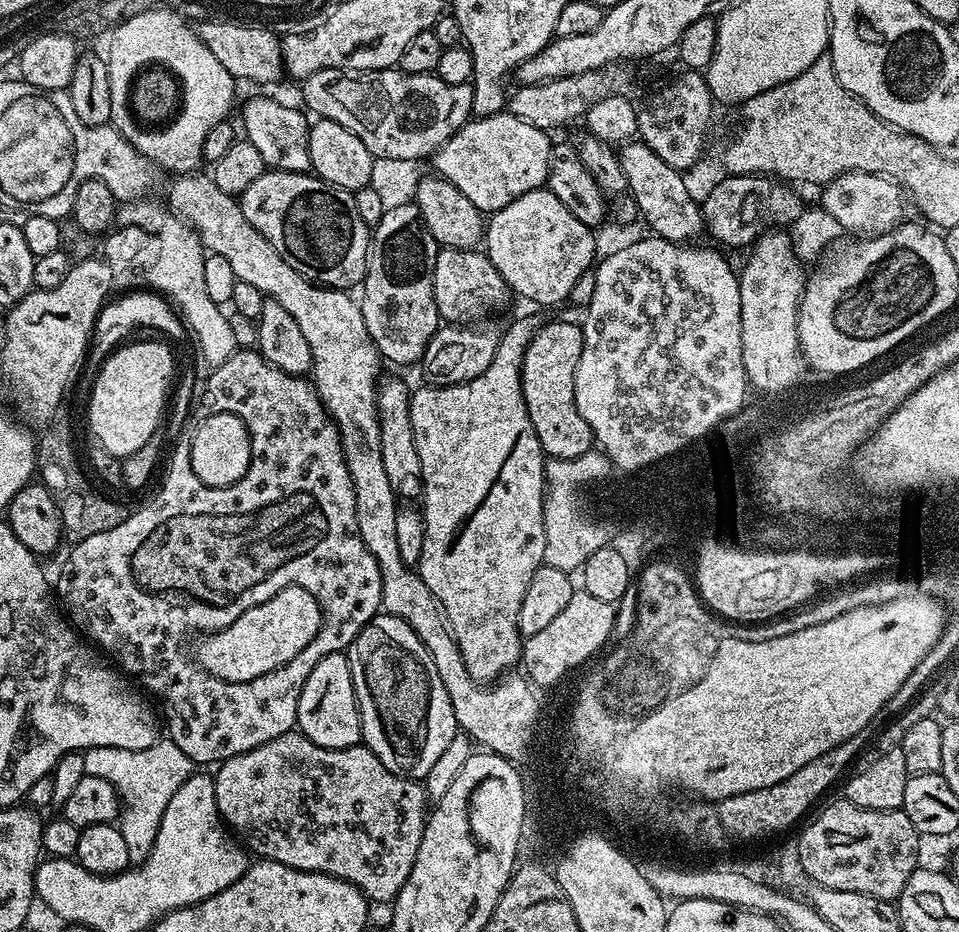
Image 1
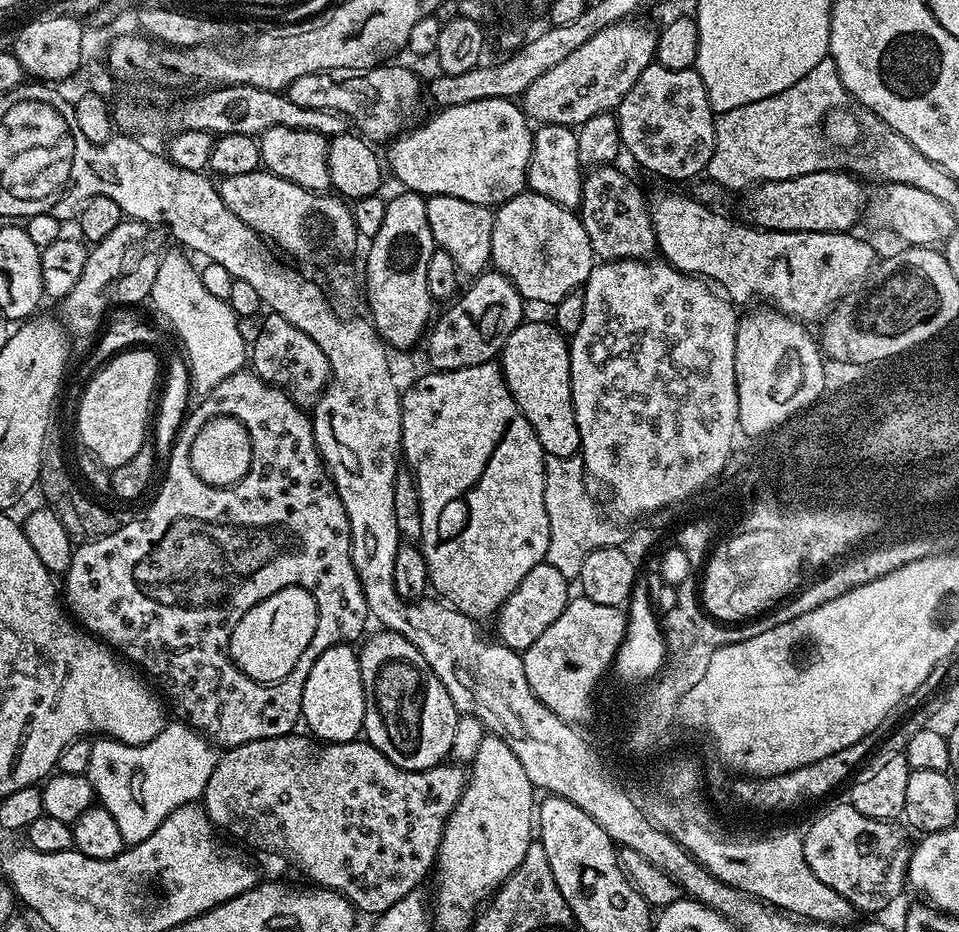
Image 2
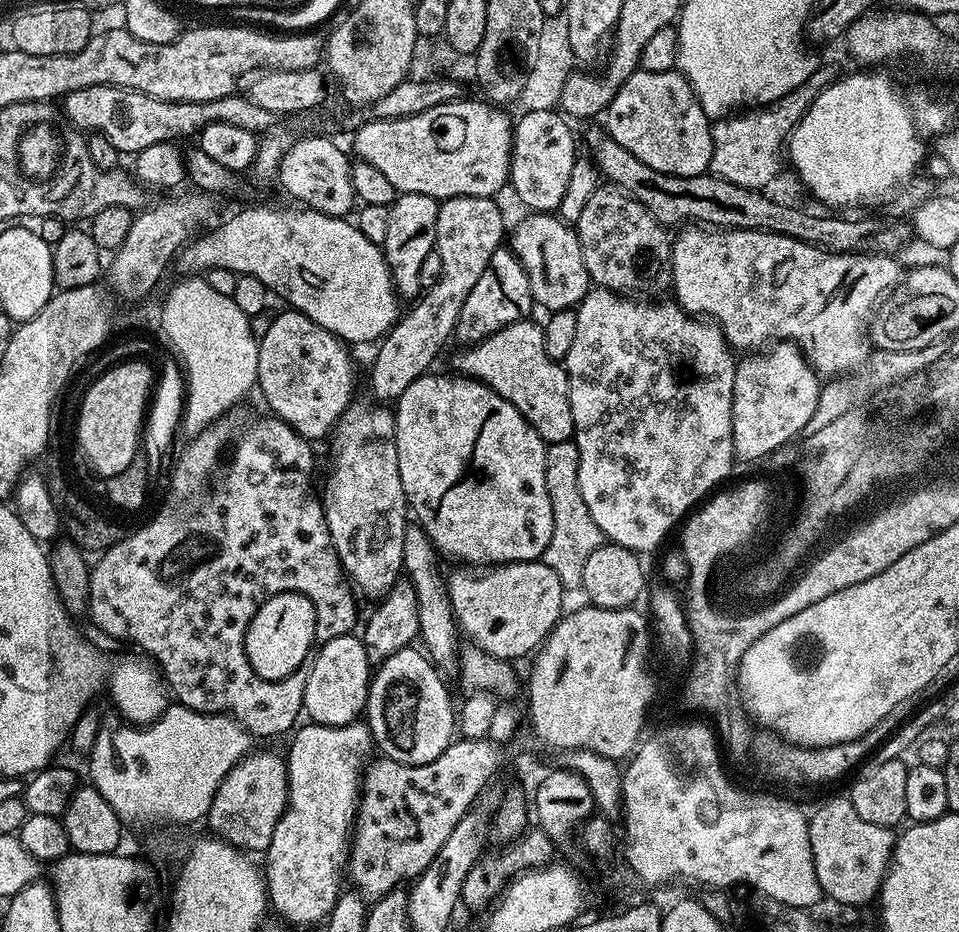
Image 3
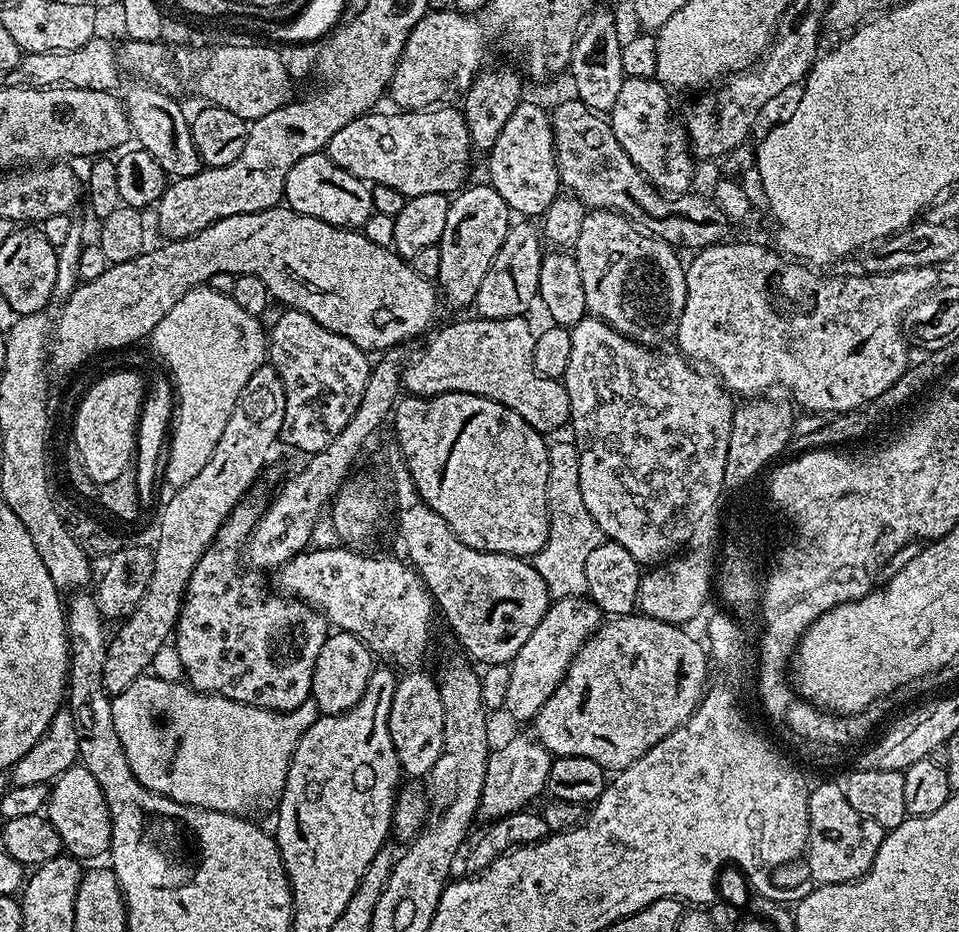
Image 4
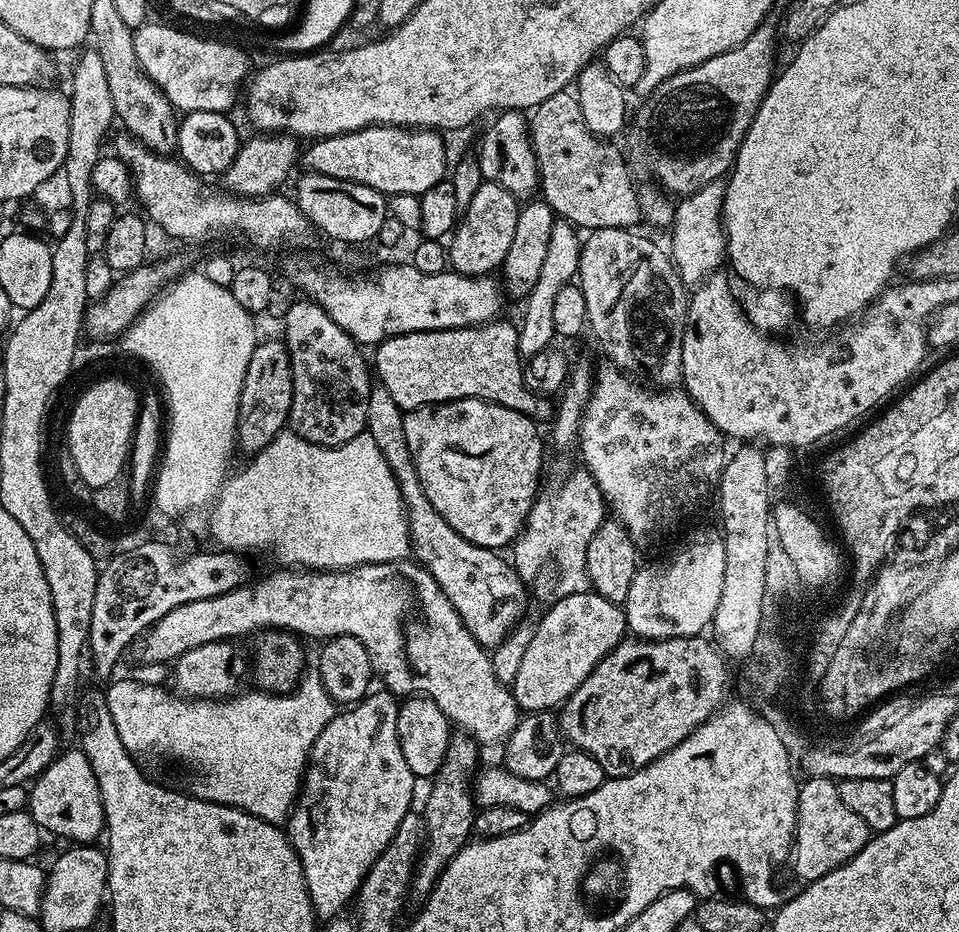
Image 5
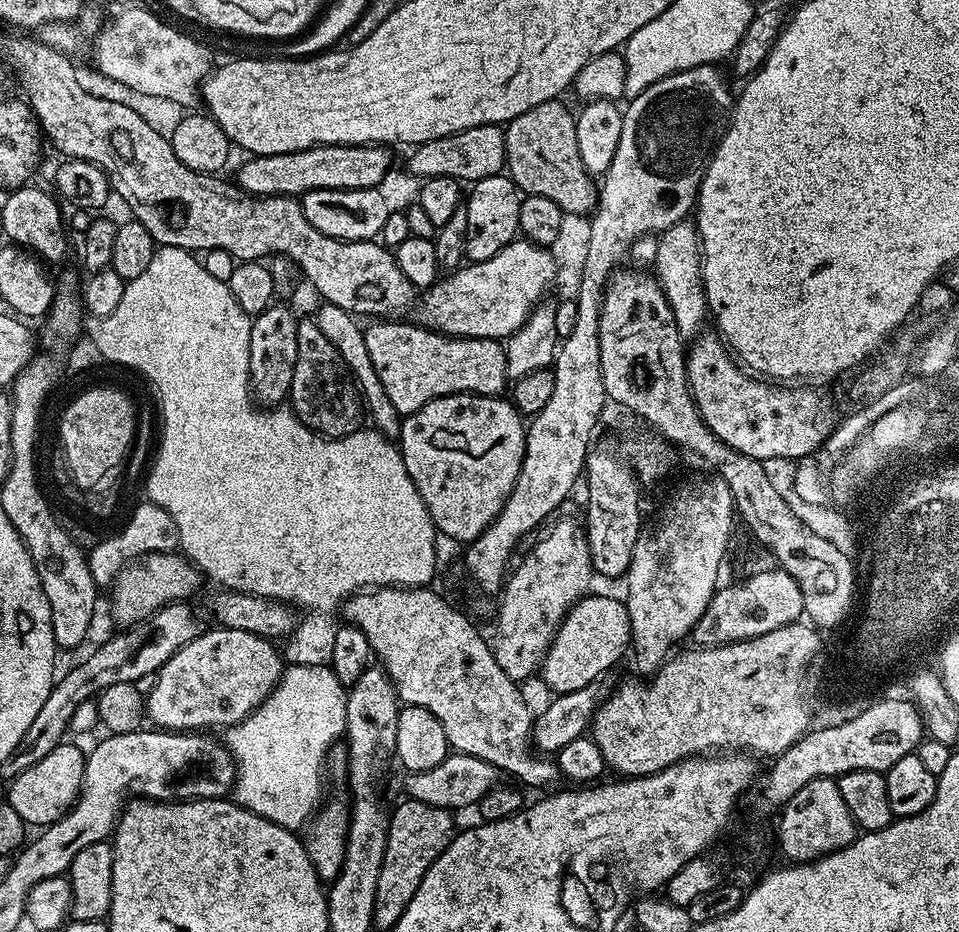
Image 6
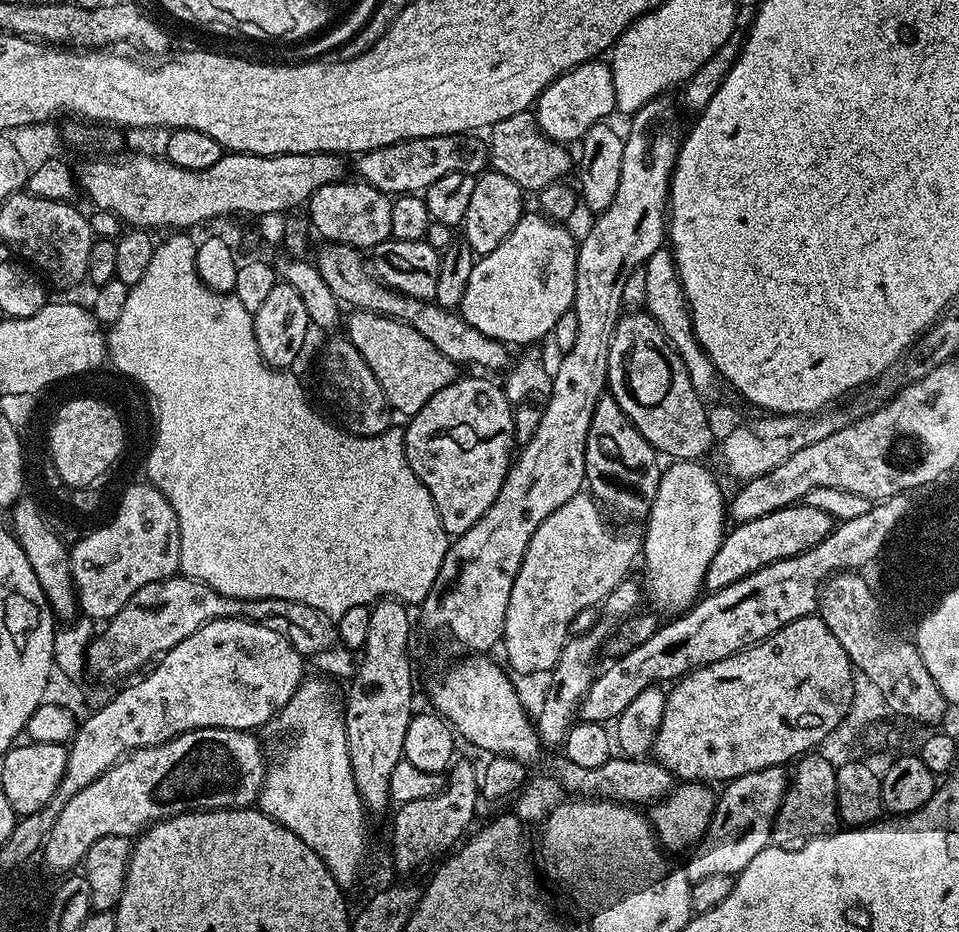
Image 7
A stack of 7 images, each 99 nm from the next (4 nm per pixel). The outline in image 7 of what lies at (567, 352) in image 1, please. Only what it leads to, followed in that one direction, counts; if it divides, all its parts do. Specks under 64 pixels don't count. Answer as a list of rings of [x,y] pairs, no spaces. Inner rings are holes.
[[[359,310],[347,313],[346,328],[347,324],[347,340],[374,372],[393,413],[401,412],[404,418],[411,418],[415,412],[422,410],[422,406],[426,406],[426,402],[430,402],[430,398],[434,398],[434,394],[438,394],[438,390],[450,386],[458,378],[458,365],[430,346],[429,340],[422,338],[414,326],[389,316]]]

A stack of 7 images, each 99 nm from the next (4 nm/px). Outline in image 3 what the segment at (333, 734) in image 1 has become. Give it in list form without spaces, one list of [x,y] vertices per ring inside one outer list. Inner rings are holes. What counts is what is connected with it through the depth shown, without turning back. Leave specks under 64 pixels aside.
[[[359,635],[339,636],[330,642],[319,645],[310,660],[310,674],[306,678],[306,694],[304,695],[304,712],[307,719],[314,724],[325,724],[330,727],[344,727],[361,719],[368,706],[368,686],[374,671],[369,664],[367,648]]]

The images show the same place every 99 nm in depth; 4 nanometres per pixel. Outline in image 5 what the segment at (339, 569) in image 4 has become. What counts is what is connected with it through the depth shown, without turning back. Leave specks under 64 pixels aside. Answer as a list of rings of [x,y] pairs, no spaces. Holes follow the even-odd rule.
[[[411,559],[395,560],[389,564],[363,564],[357,568],[346,568],[343,572],[318,572],[315,570],[276,570],[270,576],[264,577],[257,584],[253,582],[245,583],[239,588],[235,588],[232,592],[222,594],[218,598],[202,598],[198,602],[186,602],[182,606],[178,606],[174,610],[170,610],[170,614],[166,614],[162,619],[153,624],[147,632],[144,633],[139,641],[140,656],[148,664],[160,664],[163,660],[175,662],[179,660],[182,654],[186,654],[190,650],[194,650],[194,646],[206,646],[206,642],[214,642],[215,640],[231,641],[232,636],[244,636],[247,632],[256,632],[259,628],[276,628],[272,630],[283,630],[288,634],[300,636],[313,636],[319,642],[327,642],[334,636],[353,636],[358,638],[358,642],[362,642],[362,646],[366,646],[366,654],[370,654],[370,662],[372,663],[373,673],[377,677],[384,679],[383,687],[389,692],[400,698],[411,698],[413,696],[424,696],[428,700],[432,700],[438,706],[438,710],[442,710],[442,714],[453,725],[456,724],[461,733],[472,737],[477,745],[496,744],[504,742],[515,730],[516,724],[522,717],[522,711],[516,704],[515,698],[512,696],[512,689],[507,684],[498,682],[498,678],[494,674],[494,666],[489,649],[476,641],[470,634],[470,630],[466,630],[466,626],[462,622],[462,618],[458,618],[458,614],[454,610],[454,606],[450,606],[450,598],[446,598],[446,594],[442,594],[442,590],[438,586],[438,582],[434,582],[427,570],[421,565],[413,562]]]

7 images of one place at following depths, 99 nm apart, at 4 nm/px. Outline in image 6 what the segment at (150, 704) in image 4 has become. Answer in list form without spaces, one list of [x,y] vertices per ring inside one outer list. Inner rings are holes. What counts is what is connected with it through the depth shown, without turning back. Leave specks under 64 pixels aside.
[[[328,664],[287,665],[271,696],[266,697],[245,720],[223,729],[222,743],[236,763],[235,803],[283,828],[303,829],[321,807],[320,771],[325,771],[330,749],[345,735],[347,701],[346,685]]]

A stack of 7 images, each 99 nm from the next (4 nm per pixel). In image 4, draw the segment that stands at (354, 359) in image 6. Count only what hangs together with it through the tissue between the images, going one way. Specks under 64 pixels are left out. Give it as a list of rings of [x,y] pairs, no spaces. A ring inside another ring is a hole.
[[[392,446],[389,450],[388,466],[392,470],[392,486],[396,490],[396,524],[400,527],[400,540],[404,543],[403,555],[407,563],[416,569],[416,573],[424,581],[439,615],[441,612],[448,619],[457,642],[465,648],[463,651],[473,661],[481,660],[481,665],[484,666],[508,664],[525,645],[530,634],[537,629],[549,608],[550,595],[546,582],[534,564],[527,559],[474,550],[466,546],[466,542],[459,540],[450,530],[446,518],[442,518],[442,514],[433,510],[418,494],[406,458],[398,446]]]

